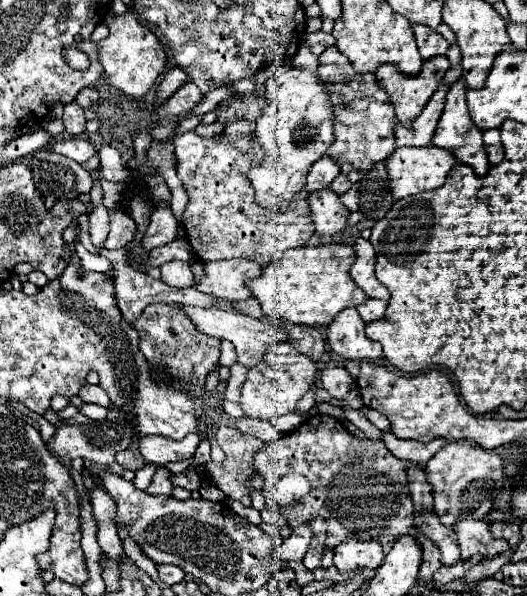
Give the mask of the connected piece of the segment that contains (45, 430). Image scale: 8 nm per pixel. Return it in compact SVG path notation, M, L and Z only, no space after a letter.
M25 412L25 414L27 414L27 416L31 416L31 418L35 418L35 420L39 423L41 439L47 444L49 438L51 438L51 436L55 433L55 427L49 424L49 422L47 422L47 420L45 420L45 418L41 415L33 414L33 412Z

